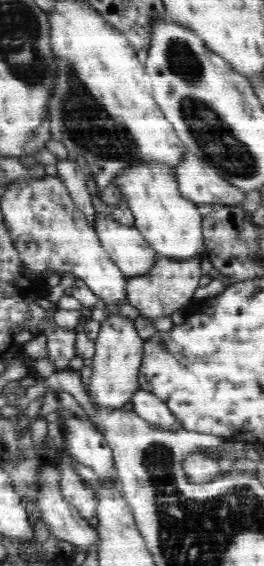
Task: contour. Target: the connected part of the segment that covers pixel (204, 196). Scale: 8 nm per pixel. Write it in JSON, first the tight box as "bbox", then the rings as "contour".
{"bbox":[175,151,244,206],"contour":[[[186,151],[175,169],[178,190],[196,205],[199,203],[240,206],[244,191],[230,185],[197,155]]]}

